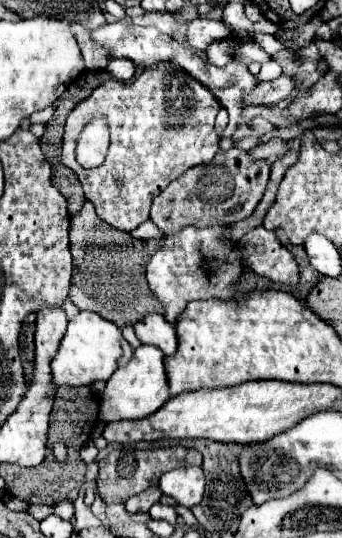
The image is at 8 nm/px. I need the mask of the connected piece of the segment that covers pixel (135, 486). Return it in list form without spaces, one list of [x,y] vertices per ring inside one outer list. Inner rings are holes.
[[[174,446],[174,448],[158,448],[158,450],[132,450],[120,448],[112,450],[104,460],[100,460],[98,472],[98,492],[106,504],[126,502],[130,496],[144,492],[150,486],[158,484],[158,478],[178,466],[202,466],[202,454],[198,450]]]

